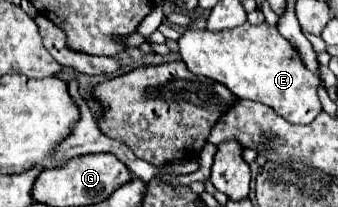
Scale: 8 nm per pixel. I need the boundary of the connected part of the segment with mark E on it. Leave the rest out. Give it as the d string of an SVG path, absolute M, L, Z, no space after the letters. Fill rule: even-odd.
M246 22L220 34L188 28L178 40L178 52L194 74L228 86L240 98L274 108L276 114L292 124L308 124L322 112L316 94L318 78L302 64L296 48L266 22L260 26Z

